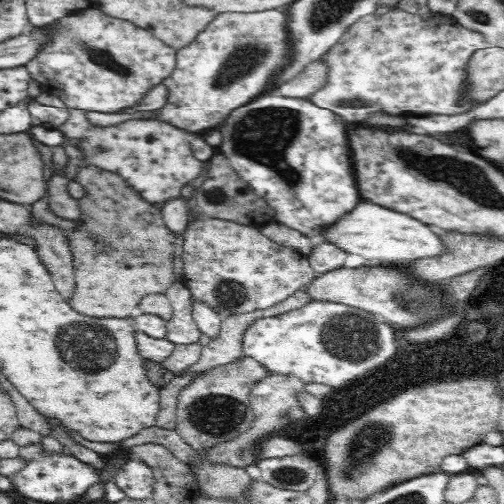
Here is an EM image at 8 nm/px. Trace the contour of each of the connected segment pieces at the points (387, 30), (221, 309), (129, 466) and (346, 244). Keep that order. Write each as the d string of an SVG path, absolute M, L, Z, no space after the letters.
M392 10L382 18L366 15L350 25L342 38L323 56L327 66L326 84L312 93L312 102L320 108L334 110L344 120L364 120L366 114L386 111L392 115L452 116L466 114L478 104L465 98L469 82L465 76L467 61L476 50L488 48L484 35L460 25L453 17L440 13L436 20L422 20L404 10Z
M207 217L189 222L181 236L184 239L180 256L184 274L180 280L188 287L195 302L206 304L222 319L273 307L304 288L316 277L306 256L286 245L273 242L257 226Z
M133 457L122 462L114 474L113 481L130 499L148 498L153 493L152 468Z
M362 202L326 234L328 242L340 247L349 254L361 256L368 263L380 265L406 264L410 260L423 260L427 257L438 257L445 250L438 234L402 212L392 212L378 204Z

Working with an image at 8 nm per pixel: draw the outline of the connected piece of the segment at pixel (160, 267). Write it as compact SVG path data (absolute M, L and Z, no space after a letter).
M96 165L78 170L74 180L83 184L88 195L79 200L81 217L70 220L67 234L71 256L74 256L74 280L76 288L69 305L77 312L94 318L124 318L140 313L139 304L148 294L162 294L169 291L174 279L174 250L178 250L177 234L164 225L159 206L142 200L140 194L117 173L106 172Z

